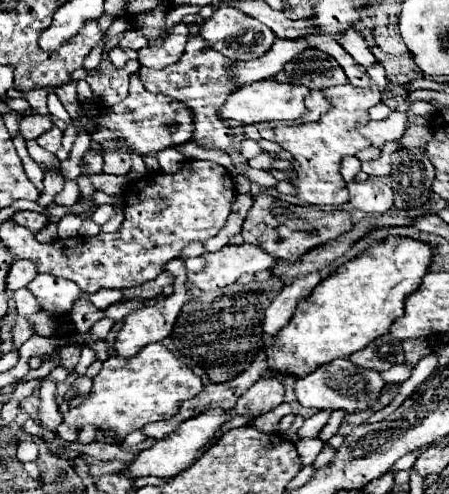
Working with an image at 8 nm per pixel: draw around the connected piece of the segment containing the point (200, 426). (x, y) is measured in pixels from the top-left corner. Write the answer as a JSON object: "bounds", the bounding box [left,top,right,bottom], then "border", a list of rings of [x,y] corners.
{"bounds":[121,408,231,478],"border":[[[215,408],[215,410],[201,412],[201,414],[185,420],[185,422],[181,422],[173,434],[169,434],[169,436],[163,438],[163,440],[157,440],[151,448],[143,450],[133,464],[129,464],[129,466],[125,466],[125,468],[121,470],[121,474],[129,476],[129,478],[139,478],[139,476],[173,478],[175,474],[187,470],[189,466],[193,466],[193,464],[209,450],[209,444],[213,442],[215,434],[221,430],[221,426],[223,426],[229,418],[231,418],[231,414],[229,414],[227,410]]]}

